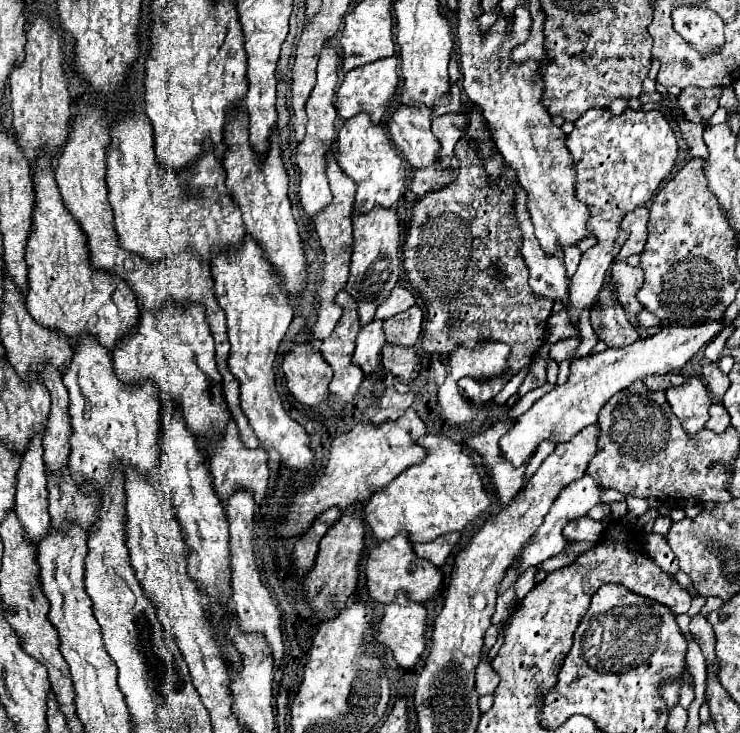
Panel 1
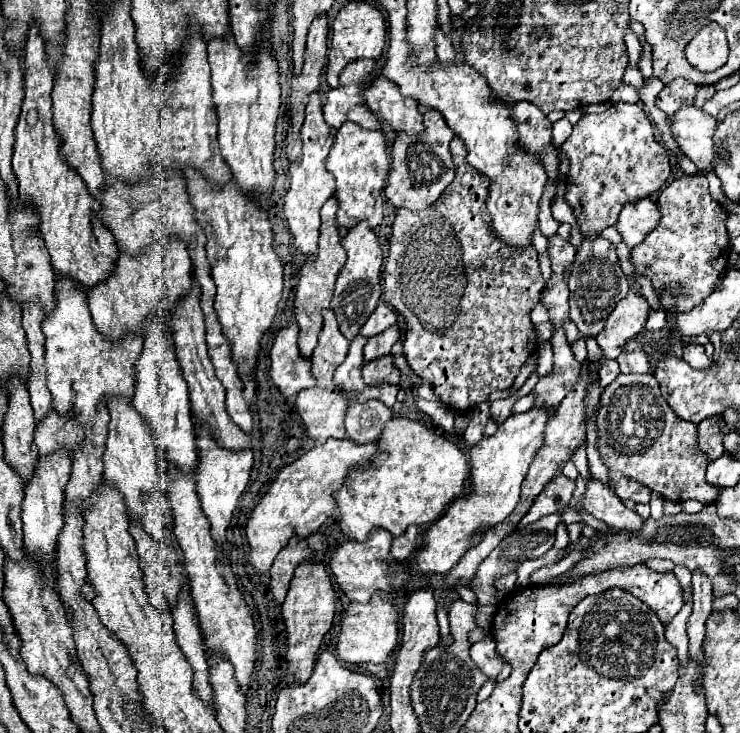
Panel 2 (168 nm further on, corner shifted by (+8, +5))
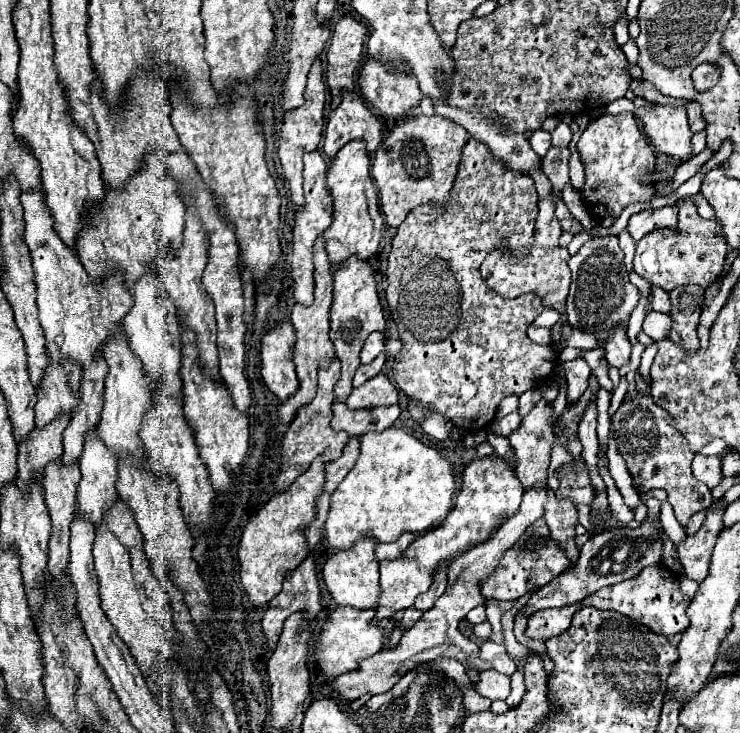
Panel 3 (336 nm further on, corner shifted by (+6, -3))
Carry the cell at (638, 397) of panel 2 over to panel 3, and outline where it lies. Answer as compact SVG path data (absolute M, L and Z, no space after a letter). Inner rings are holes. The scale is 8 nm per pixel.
M627 374L627 380L629 380L627 398L613 416L613 428L615 428L615 440L619 444L619 454L625 458L632 476L638 475L639 470L645 488L649 488L649 490L663 488L667 492L669 504L673 506L677 522L683 528L687 528L689 518L695 512L711 506L711 502L713 502L711 492L703 482L699 482L691 474L691 462L693 462L695 454L691 452L685 438L677 430L673 430L673 426L669 422L669 414L665 414L665 410L659 410L659 406L655 402L651 402L653 400L651 396L643 396L635 390L635 374ZM629 436L637 436L637 440L639 440L637 454L629 449Z

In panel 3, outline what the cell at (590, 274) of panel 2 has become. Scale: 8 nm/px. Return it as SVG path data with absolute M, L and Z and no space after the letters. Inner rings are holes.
M609 234L593 238L571 256L571 290L567 296L567 314L573 328L591 334L603 334L617 324L627 324L633 308L639 300L639 290L629 282L629 274L623 264L623 250L619 248L617 236Z

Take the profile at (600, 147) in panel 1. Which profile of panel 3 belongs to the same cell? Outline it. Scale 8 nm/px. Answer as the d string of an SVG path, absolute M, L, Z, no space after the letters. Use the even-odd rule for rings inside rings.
M603 114L601 118L589 122L587 130L577 142L577 150L581 154L587 178L581 200L593 218L619 216L625 206L633 202L649 202L653 198L655 186L645 186L641 182L641 176L655 172L655 152L643 136L635 114Z

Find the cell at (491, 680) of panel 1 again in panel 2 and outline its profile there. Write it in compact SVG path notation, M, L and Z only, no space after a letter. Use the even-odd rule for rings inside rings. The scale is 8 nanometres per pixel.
M493 636L483 638L481 642L475 642L471 646L471 658L477 664L477 668L489 676L489 680L495 680L501 672L501 660L495 656L495 640Z

